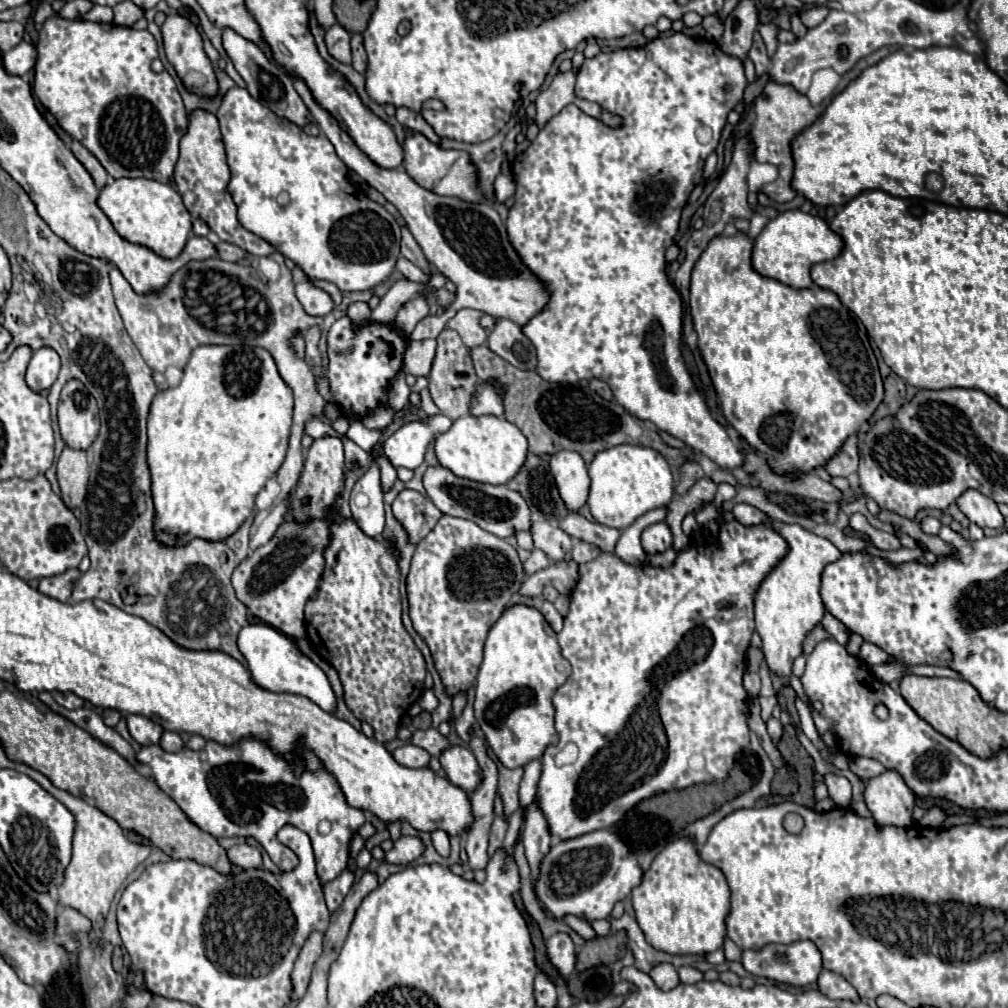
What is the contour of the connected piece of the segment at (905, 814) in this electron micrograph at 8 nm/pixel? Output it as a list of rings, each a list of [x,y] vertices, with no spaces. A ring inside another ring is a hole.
[[[888,770],[866,784],[864,802],[878,826],[914,826],[914,794],[894,770]]]

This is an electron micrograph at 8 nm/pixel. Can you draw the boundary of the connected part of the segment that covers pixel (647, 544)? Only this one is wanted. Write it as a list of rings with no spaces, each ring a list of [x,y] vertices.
[[[656,522],[644,528],[642,532],[642,548],[646,554],[658,554],[672,546],[672,532],[666,522]]]

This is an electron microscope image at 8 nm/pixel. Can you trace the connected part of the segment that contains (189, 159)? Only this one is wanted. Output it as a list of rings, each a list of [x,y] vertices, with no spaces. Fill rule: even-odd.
[[[196,110],[190,114],[188,132],[180,140],[180,158],[176,164],[174,182],[178,186],[178,192],[184,198],[184,206],[188,208],[188,212],[194,218],[204,220],[220,240],[236,244],[242,250],[250,252],[252,256],[270,256],[272,252],[276,252],[276,248],[270,242],[252,234],[238,222],[236,204],[232,196],[228,194],[230,168],[226,164],[226,152],[224,152],[220,126],[218,126],[218,120],[204,110]]]

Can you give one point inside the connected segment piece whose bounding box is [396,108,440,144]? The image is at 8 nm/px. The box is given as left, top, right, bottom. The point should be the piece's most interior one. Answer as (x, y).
(406, 117)

